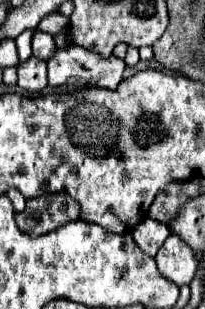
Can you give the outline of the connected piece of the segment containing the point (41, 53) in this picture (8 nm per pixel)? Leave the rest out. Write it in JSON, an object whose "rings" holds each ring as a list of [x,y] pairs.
{"rings":[[[35,31],[33,41],[31,41],[31,49],[33,49],[33,57],[49,61],[53,57],[53,51],[57,51],[57,45],[55,45],[53,35],[43,33],[43,31]]]}

